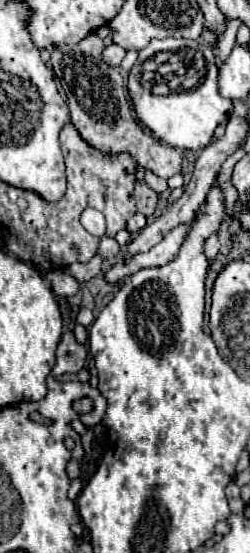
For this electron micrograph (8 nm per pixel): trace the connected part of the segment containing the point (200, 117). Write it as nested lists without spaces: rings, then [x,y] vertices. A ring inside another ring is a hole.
[[[163,38],[163,40],[151,40],[147,48],[143,48],[143,50],[139,50],[139,58],[135,60],[135,64],[133,64],[133,68],[131,68],[131,72],[129,72],[129,78],[127,78],[127,90],[129,90],[129,96],[131,96],[131,100],[133,100],[133,108],[135,108],[135,112],[137,112],[137,118],[139,118],[139,120],[141,120],[141,122],[143,122],[143,124],[145,124],[145,126],[147,126],[147,128],[149,128],[149,130],[151,130],[151,132],[153,132],[153,134],[155,134],[155,136],[159,138],[159,140],[163,140],[163,142],[167,142],[169,146],[175,146],[175,148],[183,148],[183,150],[201,150],[201,148],[205,148],[205,146],[207,146],[207,144],[209,144],[209,142],[213,140],[213,132],[215,132],[215,128],[217,128],[219,124],[225,124],[225,122],[227,122],[227,112],[231,110],[231,100],[227,100],[227,98],[223,98],[223,96],[219,94],[219,86],[217,86],[217,74],[219,74],[219,70],[217,70],[217,66],[215,66],[215,62],[213,62],[213,52],[211,52],[211,48],[207,48],[205,44],[203,44],[203,48],[201,48],[201,44],[199,44],[199,42],[195,42],[195,40],[185,40],[185,38]],[[199,50],[201,50],[201,56],[205,56],[205,58],[203,58],[203,62],[205,62],[205,70],[207,70],[207,72],[205,72],[205,76],[203,76],[203,82],[199,82],[199,84],[197,84],[197,80],[191,80],[191,82],[193,82],[193,86],[189,86],[189,84],[187,84],[187,72],[189,72],[189,64],[187,64],[187,62],[189,62],[189,60],[191,60],[191,58],[193,58],[193,56],[195,56],[195,54],[197,54]]]

